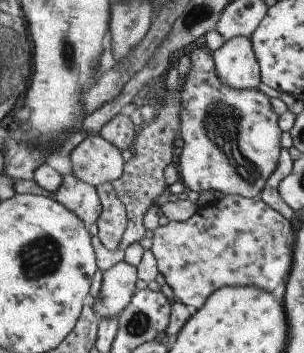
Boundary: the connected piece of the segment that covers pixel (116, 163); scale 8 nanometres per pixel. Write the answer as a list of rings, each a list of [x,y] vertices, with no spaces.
[[[99,134],[86,137],[69,155],[72,174],[94,187],[114,182],[124,174],[122,151]]]

